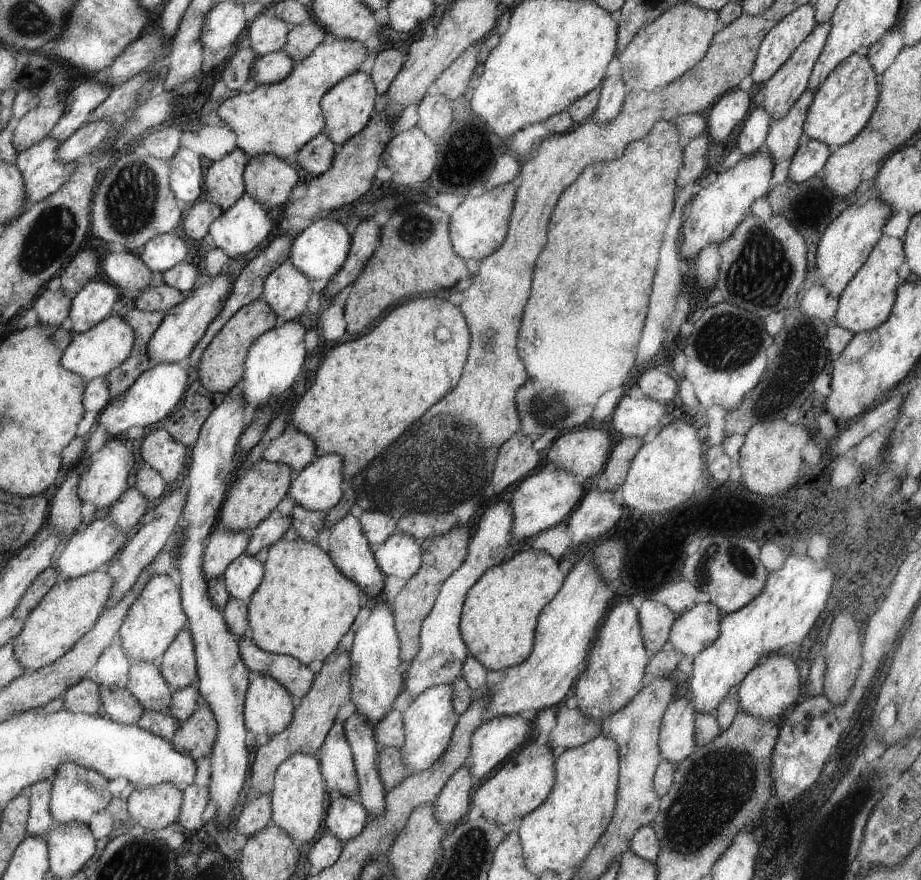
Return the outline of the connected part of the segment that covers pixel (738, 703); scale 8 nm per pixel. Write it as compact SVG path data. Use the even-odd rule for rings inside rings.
M769 656L764 664L759 664L756 668L745 676L738 688L738 700L730 694L719 705L716 712L719 727L722 731L730 728L739 711L751 714L752 716L764 719L765 721L774 721L774 718L782 716L788 706L792 706L800 694L800 678L798 678L798 668L792 658L785 656Z

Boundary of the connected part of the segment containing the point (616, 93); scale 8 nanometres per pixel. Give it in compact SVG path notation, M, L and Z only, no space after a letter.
M621 75L606 78L604 84L602 84L599 103L590 121L605 125L614 120L622 110L626 95L627 90L624 82L622 82Z

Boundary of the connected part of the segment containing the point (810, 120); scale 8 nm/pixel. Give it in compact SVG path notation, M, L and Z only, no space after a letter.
M854 53L844 60L814 94L804 121L804 132L830 146L842 146L856 139L869 124L880 100L878 74L864 54Z

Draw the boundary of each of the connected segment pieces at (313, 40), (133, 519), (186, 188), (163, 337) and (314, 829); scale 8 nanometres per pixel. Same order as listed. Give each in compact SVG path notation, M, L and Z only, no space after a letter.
M314 20L310 24L292 27L282 50L288 54L288 58L292 58L294 64L298 64L308 58L314 52L314 48L328 40L329 36L325 28Z
M134 487L129 488L118 502L110 507L109 513L101 515L114 521L119 529L128 532L131 527L138 524L142 515L148 512L148 506L150 501Z
M181 145L172 158L173 172L170 176L170 188L174 196L182 203L196 202L202 196L202 162L196 152Z
M207 273L210 280L199 286L191 296L187 294L186 300L176 304L165 313L165 321L157 329L157 333L150 340L147 355L151 364L158 363L185 363L193 348L205 337L206 330L219 316L226 304L226 300L232 294L234 284L230 283L229 276L219 273L216 276Z
M297 753L289 756L277 768L276 784L272 794L272 824L285 829L300 843L314 840L322 828L326 788L324 788L325 780L322 780L320 767L320 761L312 758L312 755Z

